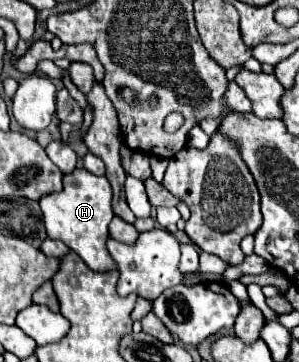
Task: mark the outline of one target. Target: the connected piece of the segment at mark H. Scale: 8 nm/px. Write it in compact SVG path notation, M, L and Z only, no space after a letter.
M75 169L63 177L63 191L47 193L39 199L43 211L43 223L51 239L61 239L71 251L75 251L91 271L117 269L105 247L109 237L109 223L113 219L111 209L111 185L107 177L97 177L87 169Z

